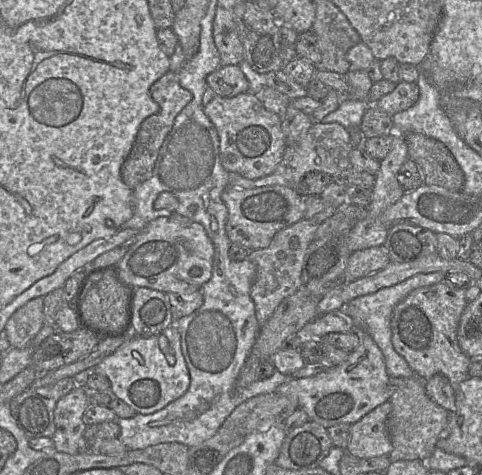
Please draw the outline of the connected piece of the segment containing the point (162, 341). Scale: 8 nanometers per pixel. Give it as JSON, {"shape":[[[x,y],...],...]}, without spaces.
{"shape":[[[167,327],[154,336],[132,336],[91,370],[108,377],[112,394],[136,413],[152,414],[181,397],[189,388],[190,374],[177,328]]]}

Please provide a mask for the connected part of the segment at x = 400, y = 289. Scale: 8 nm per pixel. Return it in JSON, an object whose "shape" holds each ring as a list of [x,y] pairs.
{"shape":[[[443,272],[417,274],[393,286],[382,288],[375,293],[359,296],[344,306],[344,310],[353,320],[354,329],[369,334],[381,350],[389,377],[408,378],[416,376],[406,360],[396,352],[392,344],[391,317],[394,308],[413,290],[442,282],[443,275]]]}

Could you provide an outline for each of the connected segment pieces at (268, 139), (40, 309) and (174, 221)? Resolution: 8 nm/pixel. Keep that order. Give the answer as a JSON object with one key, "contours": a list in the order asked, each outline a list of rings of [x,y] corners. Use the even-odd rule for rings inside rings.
{"contours":[[[[248,90],[230,98],[217,96],[203,106],[203,111],[216,128],[221,163],[226,171],[259,179],[276,170],[286,148],[282,119],[267,110],[256,94]]],[[[44,297],[28,301],[8,319],[4,331],[10,348],[28,346],[44,325]]],[[[173,213],[167,217],[152,220],[138,233],[138,239],[126,252],[124,257],[114,263],[118,275],[131,287],[146,287],[163,293],[191,293],[201,289],[212,276],[214,245],[205,228],[188,217]]]]}

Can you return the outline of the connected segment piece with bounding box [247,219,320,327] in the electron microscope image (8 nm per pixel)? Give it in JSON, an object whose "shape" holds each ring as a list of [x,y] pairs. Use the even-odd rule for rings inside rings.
{"shape":[[[301,219],[280,230],[268,247],[249,252],[247,258],[256,266],[256,275],[251,286],[251,298],[261,327],[286,297],[302,288],[301,275],[306,250],[314,240],[319,224],[312,220]]]}

